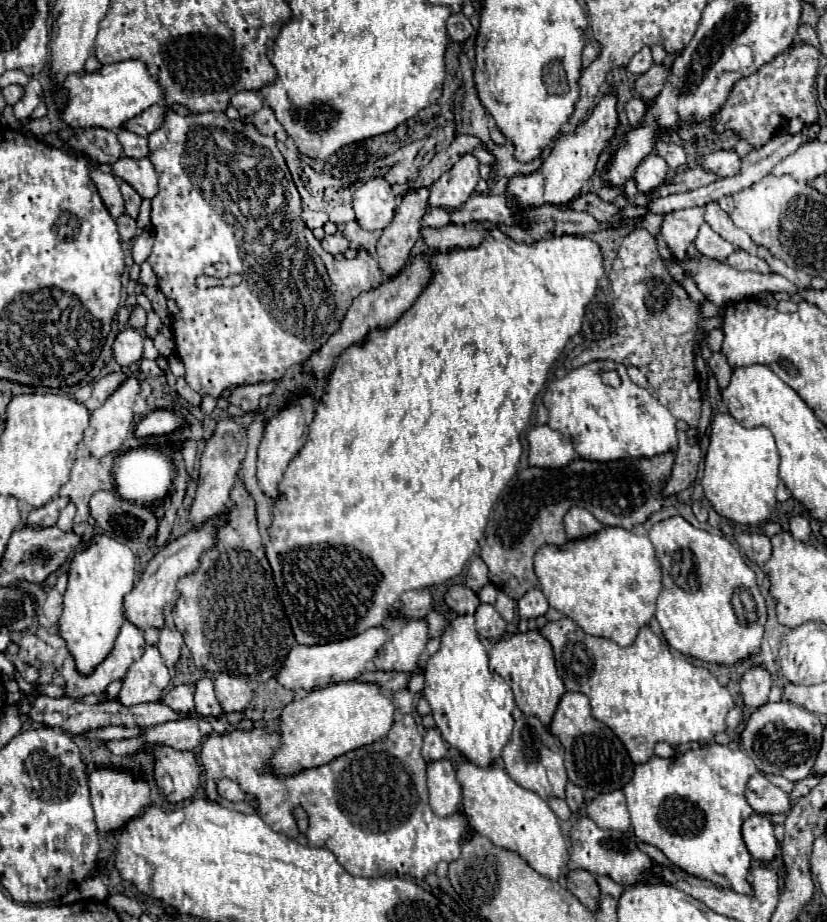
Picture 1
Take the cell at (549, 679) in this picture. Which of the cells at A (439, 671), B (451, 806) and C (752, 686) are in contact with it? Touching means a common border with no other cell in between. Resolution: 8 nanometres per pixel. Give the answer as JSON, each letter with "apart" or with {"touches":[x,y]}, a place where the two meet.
{"A":{"touches":[502,679]},"B":"apart","C":"apart"}

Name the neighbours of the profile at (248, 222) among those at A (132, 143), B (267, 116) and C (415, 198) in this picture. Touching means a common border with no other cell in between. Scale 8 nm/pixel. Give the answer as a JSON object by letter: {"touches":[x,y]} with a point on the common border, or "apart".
{"A":{"touches":[147,147]},"B":{"touches":[260,131]},"C":{"touches":[378,266]}}

